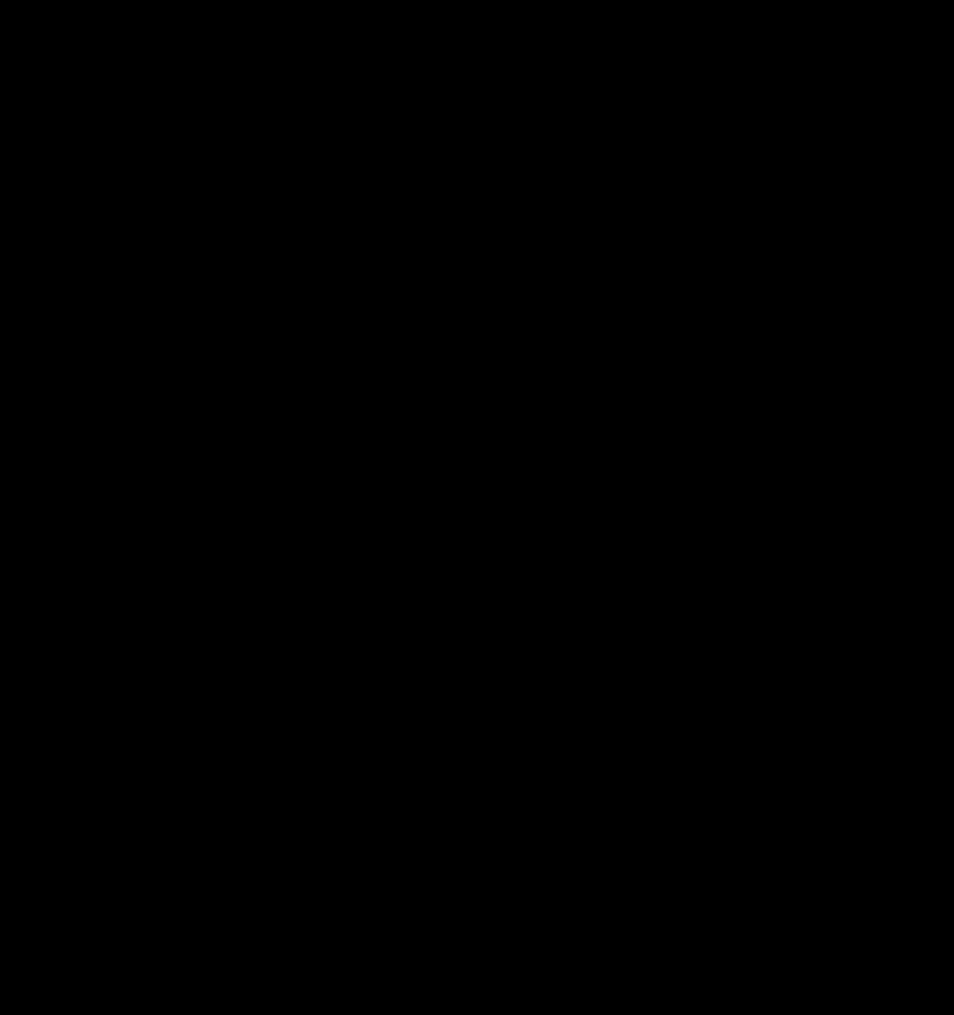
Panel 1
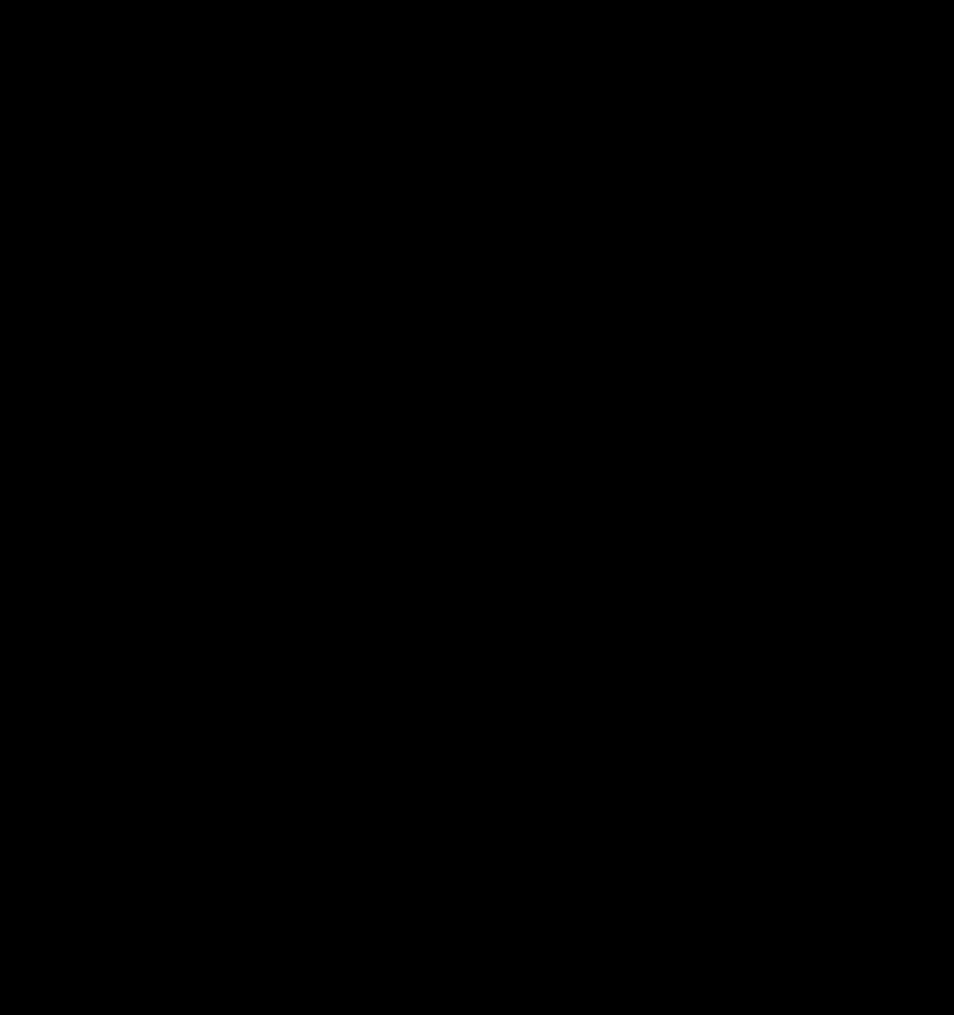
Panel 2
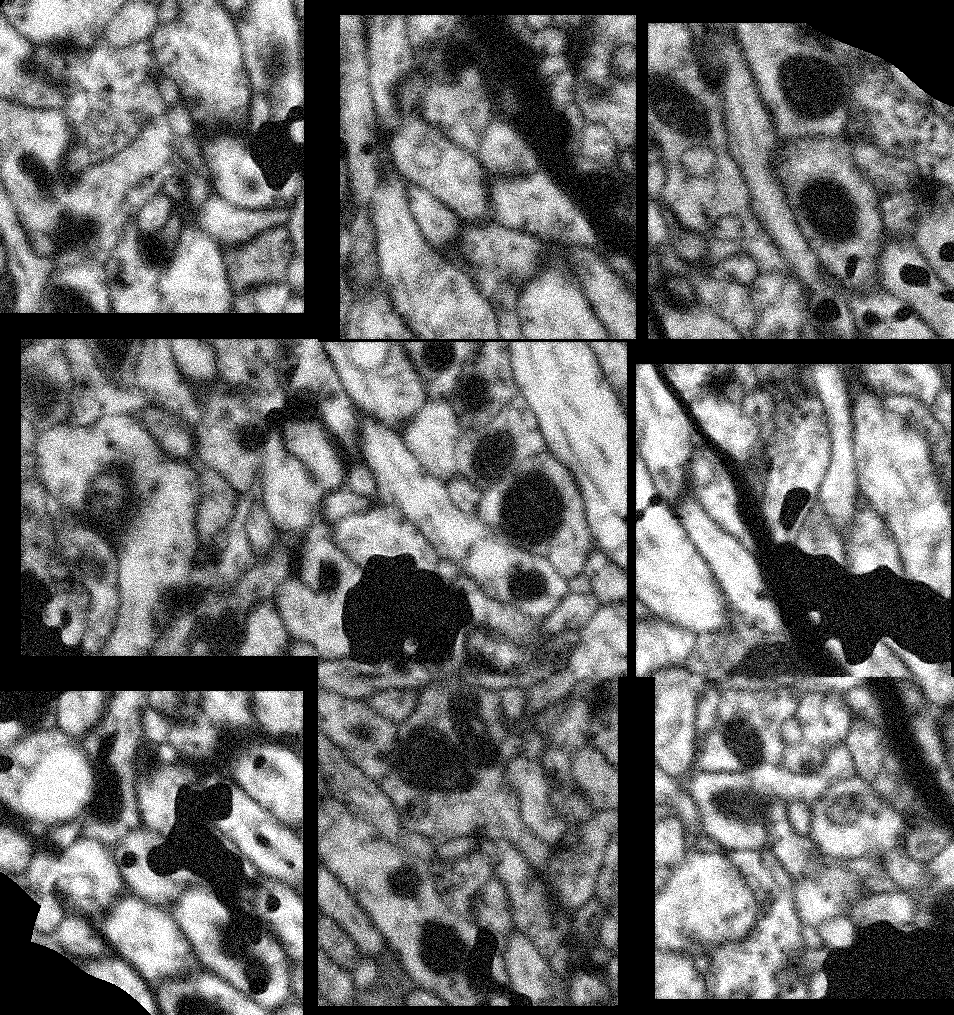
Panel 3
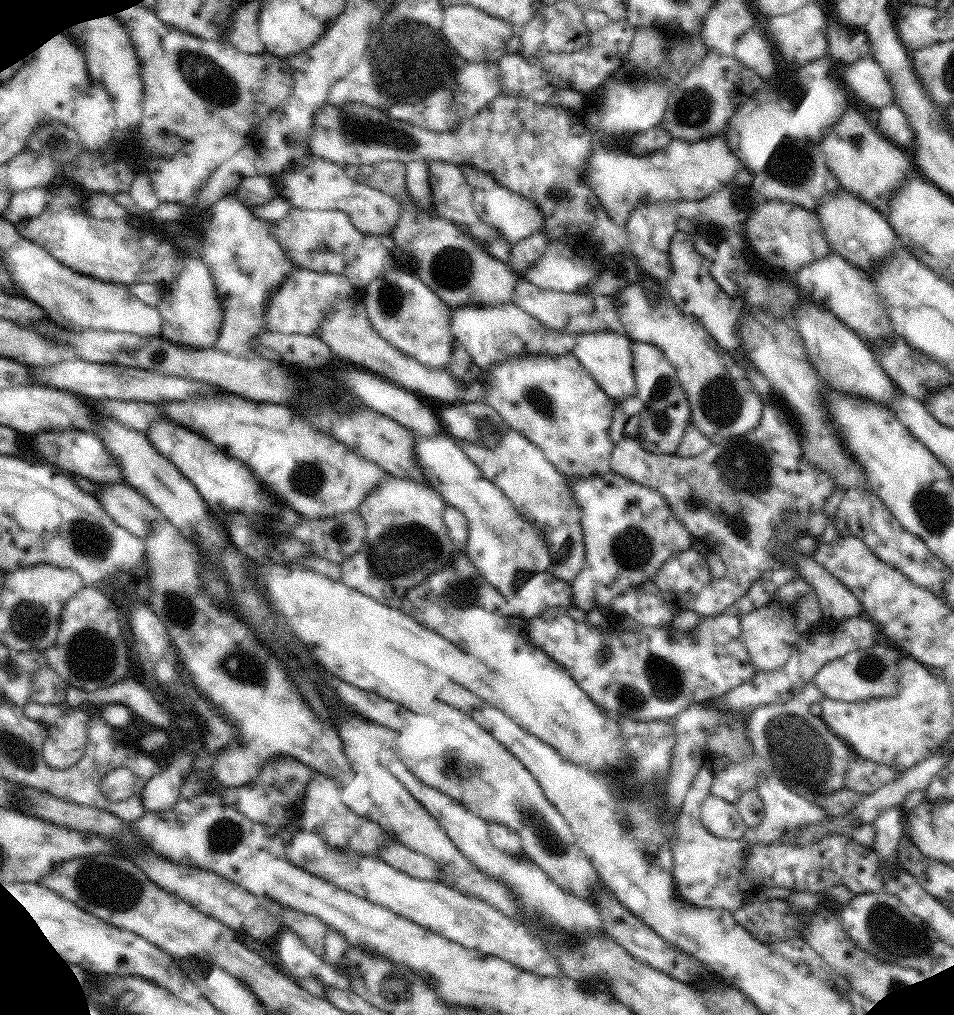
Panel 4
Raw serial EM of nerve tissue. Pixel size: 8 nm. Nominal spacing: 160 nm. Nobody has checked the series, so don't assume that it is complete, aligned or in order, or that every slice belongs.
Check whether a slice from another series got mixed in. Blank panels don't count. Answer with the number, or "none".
none

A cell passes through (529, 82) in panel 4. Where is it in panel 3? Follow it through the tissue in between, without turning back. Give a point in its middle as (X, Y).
(41, 566)

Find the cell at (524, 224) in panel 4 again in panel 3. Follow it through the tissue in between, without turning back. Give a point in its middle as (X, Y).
(156, 549)

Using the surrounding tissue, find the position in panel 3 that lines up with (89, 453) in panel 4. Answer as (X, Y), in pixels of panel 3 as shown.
(468, 142)

